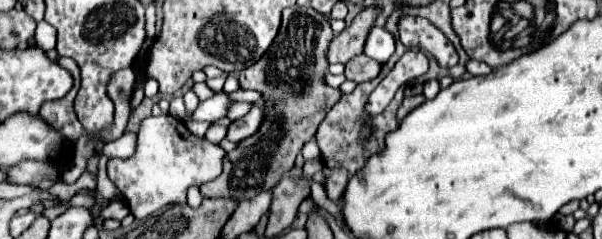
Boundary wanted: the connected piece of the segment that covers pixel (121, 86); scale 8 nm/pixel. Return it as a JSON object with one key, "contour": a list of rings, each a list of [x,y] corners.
{"contour":[[[133,65],[111,75],[109,85],[107,85],[107,95],[115,105],[115,123],[107,131],[95,133],[89,137],[97,137],[97,139],[103,139],[109,143],[109,141],[119,139],[125,133],[127,121],[129,121],[129,111],[131,111],[130,100],[133,96],[135,79],[135,67]]]}

